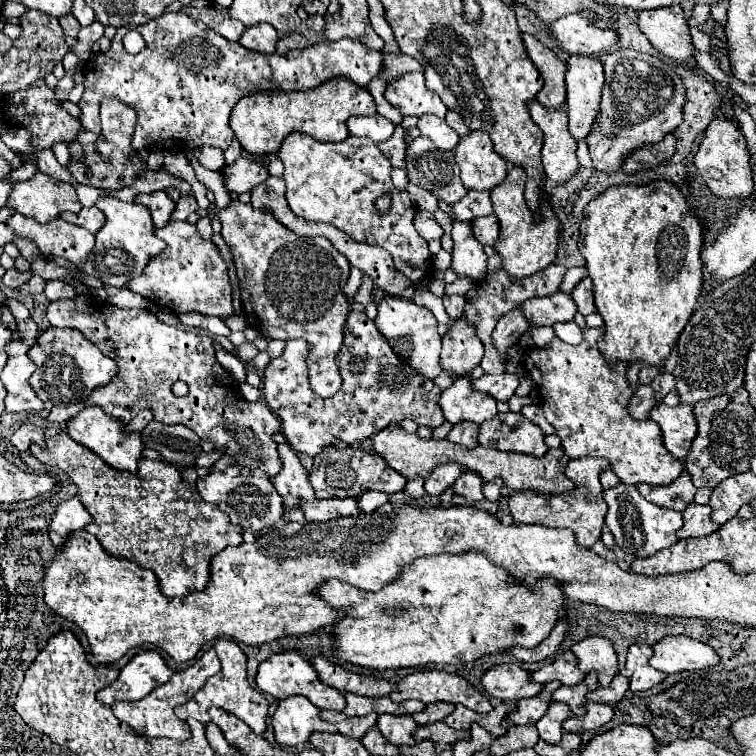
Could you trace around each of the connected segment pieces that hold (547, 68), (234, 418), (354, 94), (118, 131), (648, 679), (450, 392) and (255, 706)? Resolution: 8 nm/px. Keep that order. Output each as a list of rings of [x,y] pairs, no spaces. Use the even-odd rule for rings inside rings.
[[[524,33],[522,39],[532,63],[536,65],[536,69],[544,79],[544,87],[536,95],[536,101],[540,101],[540,105],[544,105],[546,109],[560,109],[566,101],[566,83],[564,83],[566,63],[562,63],[554,51],[544,47],[532,35]]]
[[[76,295],[74,299],[62,299],[52,301],[46,309],[46,317],[54,327],[70,327],[78,329],[90,343],[94,343],[106,357],[114,359],[120,367],[114,381],[110,381],[106,387],[96,389],[96,393],[90,393],[86,405],[100,405],[108,415],[122,421],[130,421],[136,417],[136,413],[144,407],[150,407],[154,411],[154,419],[162,423],[182,423],[190,427],[200,439],[210,439],[216,449],[226,447],[226,453],[238,457],[238,465],[244,467],[260,467],[268,477],[276,477],[276,473],[282,469],[282,459],[278,455],[276,443],[272,439],[272,433],[280,429],[278,417],[268,409],[264,403],[250,403],[244,401],[238,385],[230,371],[226,371],[216,361],[216,351],[212,347],[212,341],[208,337],[200,337],[188,331],[180,331],[176,327],[168,327],[162,321],[156,319],[148,309],[118,309],[110,305],[108,301],[98,301],[90,295]],[[176,381],[184,381],[190,391],[186,397],[176,397],[172,393],[172,385]]]
[[[332,79],[320,87],[310,91],[260,91],[256,95],[242,97],[230,117],[230,127],[240,141],[242,149],[252,155],[268,155],[278,153],[286,135],[300,131],[306,135],[314,135],[318,141],[344,141],[350,133],[346,127],[348,117],[352,115],[374,115],[376,103],[372,95],[354,85],[348,79]]]
[[[108,97],[108,99],[104,99],[104,105],[100,107],[100,115],[102,115],[100,139],[96,143],[84,145],[84,151],[86,151],[84,161],[82,163],[72,161],[68,171],[80,185],[116,191],[116,189],[122,189],[124,185],[134,183],[138,177],[138,171],[144,165],[144,161],[138,159],[138,153],[130,149],[130,137],[132,137],[134,125],[136,125],[136,113],[132,113],[132,109],[126,109],[126,105],[122,101]]]
[[[632,645],[626,657],[626,669],[630,671],[630,691],[646,691],[666,679],[662,671],[650,667],[652,647],[648,645]]]
[[[468,377],[454,379],[454,385],[442,391],[438,405],[444,413],[444,419],[452,425],[462,421],[484,423],[498,413],[496,399],[488,397],[488,393],[476,393]]]
[[[218,639],[216,645],[214,645],[214,649],[216,649],[216,653],[218,653],[218,657],[220,657],[220,661],[222,661],[222,671],[220,671],[222,677],[210,677],[210,679],[206,681],[206,685],[204,685],[188,703],[184,703],[184,705],[178,707],[176,715],[178,715],[180,719],[184,719],[184,721],[186,721],[188,717],[192,717],[192,719],[196,719],[196,721],[200,721],[200,723],[206,725],[206,723],[210,723],[208,709],[210,709],[210,707],[218,707],[218,709],[224,709],[224,711],[236,715],[236,717],[242,719],[254,733],[262,735],[264,729],[266,729],[268,701],[266,701],[266,697],[264,697],[260,691],[252,689],[250,683],[248,683],[248,679],[246,679],[246,655],[244,655],[242,649],[240,649],[234,641],[230,641],[230,639]]]

